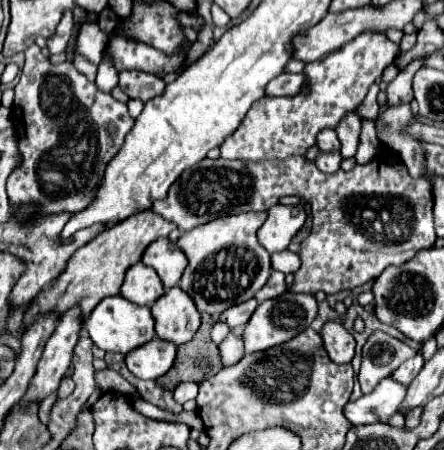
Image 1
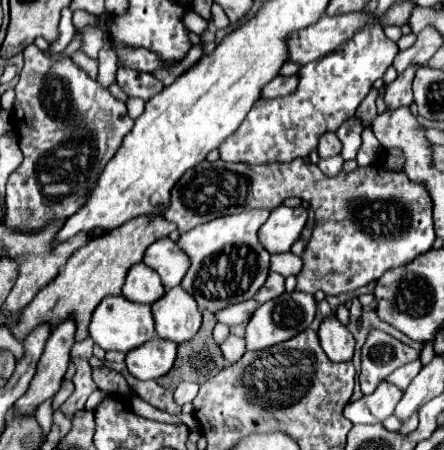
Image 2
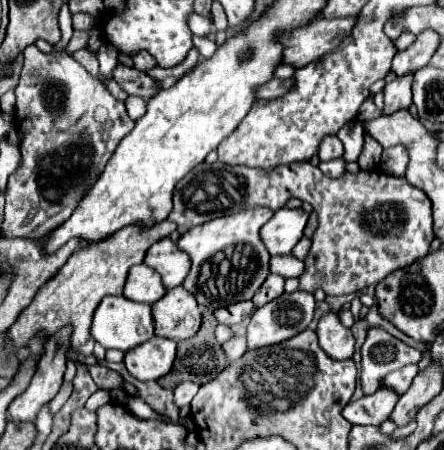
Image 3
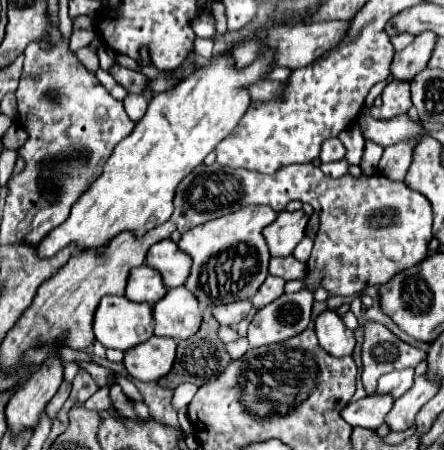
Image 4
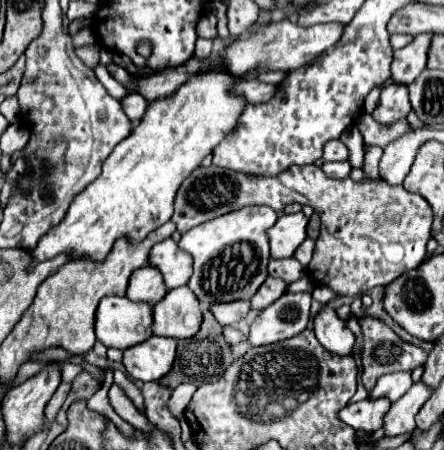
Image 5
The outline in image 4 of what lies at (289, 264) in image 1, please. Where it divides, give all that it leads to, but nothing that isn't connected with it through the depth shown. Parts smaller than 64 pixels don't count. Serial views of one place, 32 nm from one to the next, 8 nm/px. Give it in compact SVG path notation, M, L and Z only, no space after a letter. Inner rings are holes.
M294 256L288 258L270 258L270 274L280 276L284 280L300 280L304 278L306 266L298 262Z

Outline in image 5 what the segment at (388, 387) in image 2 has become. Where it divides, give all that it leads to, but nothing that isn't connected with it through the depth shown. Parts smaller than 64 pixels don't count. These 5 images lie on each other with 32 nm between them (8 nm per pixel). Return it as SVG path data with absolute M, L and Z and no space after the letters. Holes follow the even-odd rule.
M366 398L362 402L344 406L338 412L338 418L354 430L376 432L382 428L382 418L384 418L388 408L390 408L390 402L386 398L380 398L380 400L368 400Z

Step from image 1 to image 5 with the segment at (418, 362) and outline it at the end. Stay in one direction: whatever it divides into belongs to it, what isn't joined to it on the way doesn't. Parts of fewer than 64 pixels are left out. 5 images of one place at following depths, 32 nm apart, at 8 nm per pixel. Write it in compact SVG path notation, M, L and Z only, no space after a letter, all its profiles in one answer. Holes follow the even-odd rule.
M394 372L394 374L386 374L380 376L380 380L376 382L376 386L372 388L372 392L368 392L370 400L376 398L388 398L390 402L396 402L398 398L402 398L412 386L412 378L410 372Z

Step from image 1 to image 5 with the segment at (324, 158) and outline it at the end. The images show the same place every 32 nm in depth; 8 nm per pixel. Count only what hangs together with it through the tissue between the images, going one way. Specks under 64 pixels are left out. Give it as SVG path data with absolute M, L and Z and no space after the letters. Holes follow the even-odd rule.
M326 162L326 164L322 166L322 170L324 170L328 176L342 180L342 178L348 178L348 176L350 176L352 166L350 166L350 162Z

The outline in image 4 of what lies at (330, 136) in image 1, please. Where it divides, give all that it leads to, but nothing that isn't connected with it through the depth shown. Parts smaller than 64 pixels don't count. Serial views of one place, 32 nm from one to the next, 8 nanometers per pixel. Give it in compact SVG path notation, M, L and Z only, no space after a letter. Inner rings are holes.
M328 138L328 140L322 144L322 154L320 154L320 160L322 160L322 162L344 160L344 156L346 156L346 148L344 148L344 144L342 144L338 138Z

